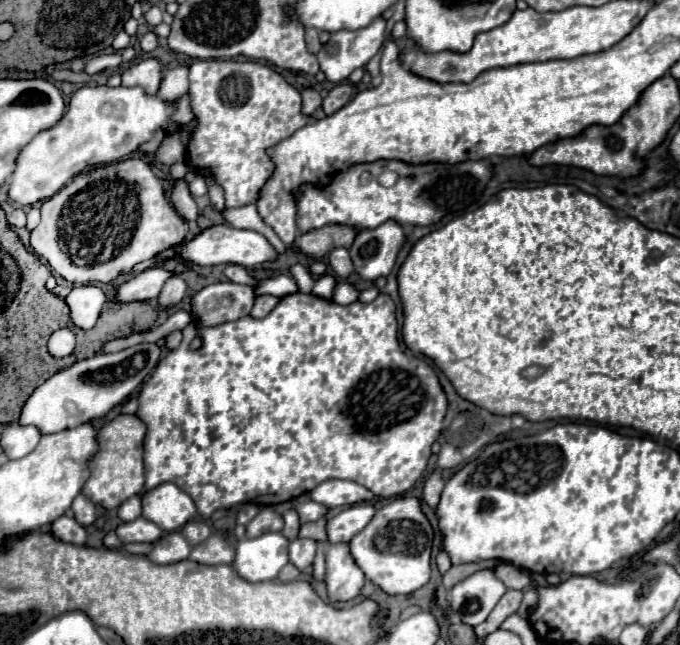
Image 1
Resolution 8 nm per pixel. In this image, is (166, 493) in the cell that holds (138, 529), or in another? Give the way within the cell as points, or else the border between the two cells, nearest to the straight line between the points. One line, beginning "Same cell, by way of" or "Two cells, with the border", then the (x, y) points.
Two cells, with the border (142, 515), (159, 526), (164, 533)

